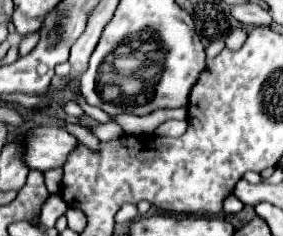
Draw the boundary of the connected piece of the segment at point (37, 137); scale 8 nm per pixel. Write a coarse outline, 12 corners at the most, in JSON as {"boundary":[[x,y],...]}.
{"boundary":[[63,127],[25,133],[29,169],[63,167],[79,139]]}

